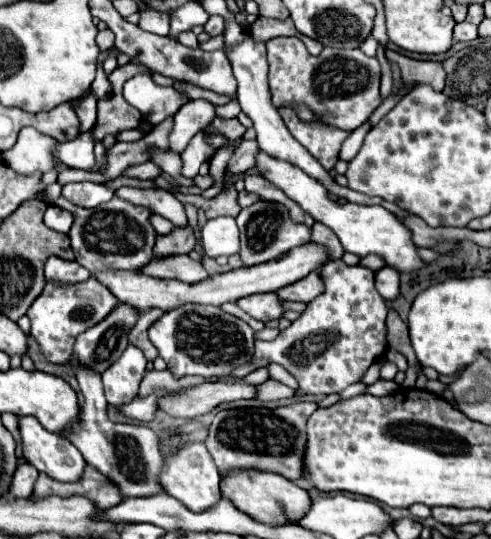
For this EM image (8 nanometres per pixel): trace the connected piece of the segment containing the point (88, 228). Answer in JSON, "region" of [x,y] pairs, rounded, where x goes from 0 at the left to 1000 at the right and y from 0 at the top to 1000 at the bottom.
{"region":[[[132,367],[112,371],[116,382],[141,390],[153,397],[149,408],[149,430],[161,438],[165,449],[145,449],[145,460],[153,468],[153,482],[173,494],[185,508],[198,501],[283,501],[312,479],[312,456],[320,430],[303,416],[303,386],[271,382],[263,375],[251,375],[242,367],[230,367],[226,375],[214,375],[198,386],[157,386]]]}

